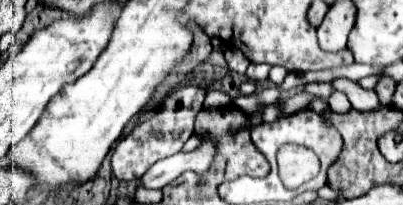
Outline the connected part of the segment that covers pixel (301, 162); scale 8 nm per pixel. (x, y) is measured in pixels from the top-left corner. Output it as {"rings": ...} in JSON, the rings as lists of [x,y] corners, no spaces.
{"rings":[[[285,144],[277,152],[279,176],[285,188],[299,188],[319,172],[319,158],[313,150],[297,144]]]}

